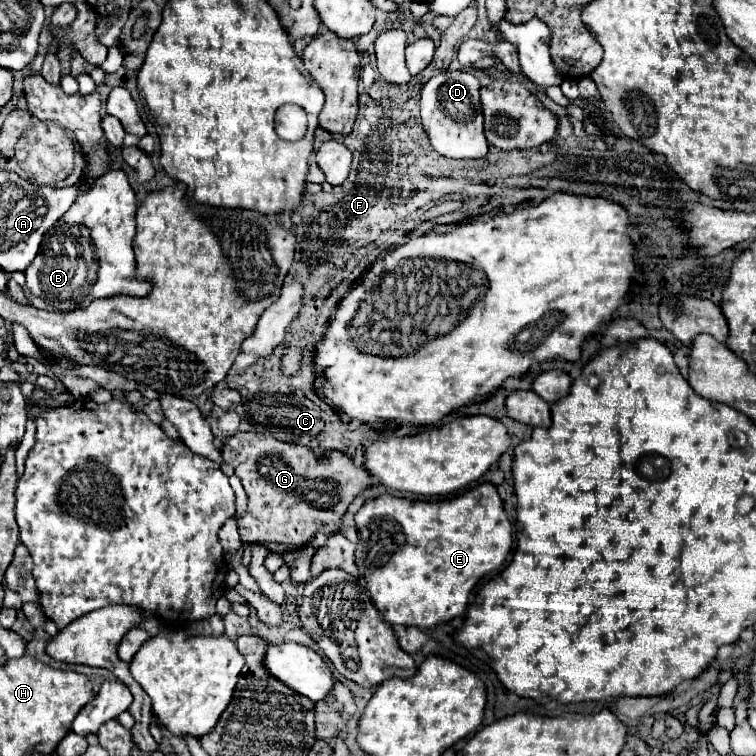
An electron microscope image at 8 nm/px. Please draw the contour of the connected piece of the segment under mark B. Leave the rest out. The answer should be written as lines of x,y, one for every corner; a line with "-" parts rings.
108,170
92,188
76,198
76,204
44,236
40,256
24,270
26,290
42,298
52,310
72,312
86,308
96,298
118,294
144,298
152,292
150,278
138,278
134,258
136,196
122,170

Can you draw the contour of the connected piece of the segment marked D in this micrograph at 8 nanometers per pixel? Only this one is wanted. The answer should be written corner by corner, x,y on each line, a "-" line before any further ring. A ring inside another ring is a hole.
442,72
432,76
422,86
420,110
422,126
430,138
432,148
446,158
484,158
488,142
484,136
484,116
480,106
482,82
470,72

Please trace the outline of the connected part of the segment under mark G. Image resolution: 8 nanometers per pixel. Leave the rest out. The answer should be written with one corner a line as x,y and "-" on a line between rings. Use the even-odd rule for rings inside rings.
234,434
224,442
222,456
234,468
248,496
246,512
238,520
242,542
262,544
274,550
276,546
298,550
316,532
338,532
346,508
360,492
372,486
372,476
366,468
356,466
342,452
330,452
326,458
318,458
306,446
284,444
262,434

